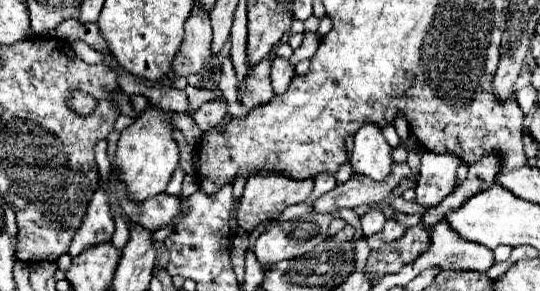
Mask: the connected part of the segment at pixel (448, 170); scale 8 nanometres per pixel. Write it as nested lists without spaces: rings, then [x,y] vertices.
[[[421,154],[415,202],[423,208],[437,206],[455,190],[455,174],[461,160],[453,154]]]

